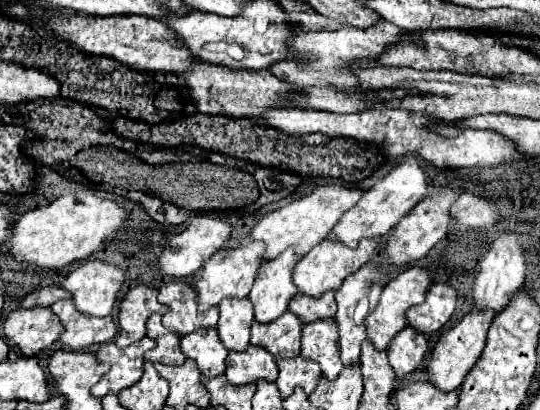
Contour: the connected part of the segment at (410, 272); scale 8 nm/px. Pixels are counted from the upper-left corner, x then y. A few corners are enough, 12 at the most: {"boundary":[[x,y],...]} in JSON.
{"boundary":[[416,266],[382,290],[366,316],[368,340],[386,350],[406,326],[406,310],[424,302],[432,274]]}

